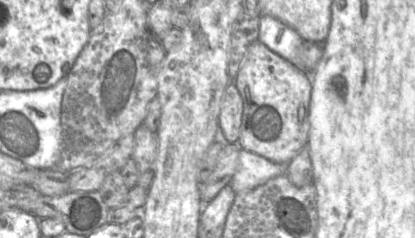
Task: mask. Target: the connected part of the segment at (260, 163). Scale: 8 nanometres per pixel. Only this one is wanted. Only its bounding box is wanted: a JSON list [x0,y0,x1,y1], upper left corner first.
[230,149,287,193]

